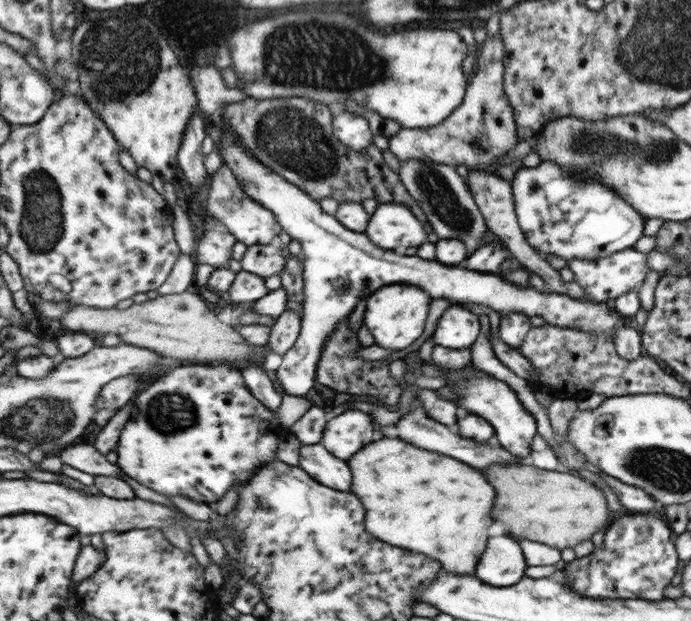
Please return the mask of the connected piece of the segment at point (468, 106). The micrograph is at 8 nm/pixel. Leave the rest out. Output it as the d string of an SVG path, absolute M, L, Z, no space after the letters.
M499 33L495 37L486 36L478 51L478 63L475 65L473 81L466 90L466 98L449 119L431 128L404 128L389 138L389 150L400 162L417 158L453 167L464 164L467 167L483 168L485 164L494 166L497 160L501 160L519 143L511 102L504 92L503 46L503 38Z

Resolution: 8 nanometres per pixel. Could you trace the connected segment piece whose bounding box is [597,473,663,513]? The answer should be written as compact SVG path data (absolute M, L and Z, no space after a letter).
M606 473L597 475L598 478L607 482L608 486L618 497L620 504L628 510L628 513L656 513L662 511L663 505L652 499L652 496L644 493L640 488L626 486L626 484L622 484L617 478L608 476Z

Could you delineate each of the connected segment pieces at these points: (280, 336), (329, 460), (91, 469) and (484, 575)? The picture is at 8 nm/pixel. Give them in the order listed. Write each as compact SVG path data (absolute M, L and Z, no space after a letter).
M286 309L286 312L277 318L273 327L270 346L273 352L284 356L297 343L303 329L303 316L296 309Z
M322 444L304 445L301 452L301 467L324 486L334 486L334 490L350 490L352 474L344 459L338 460Z
M78 444L64 450L60 457L63 462L74 469L97 476L120 476L122 468L112 464L102 452L98 452L96 445Z
M508 536L490 537L474 576L490 586L514 586L525 577L527 564L519 542Z

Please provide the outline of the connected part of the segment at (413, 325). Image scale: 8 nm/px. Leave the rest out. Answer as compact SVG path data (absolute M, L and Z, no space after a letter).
M384 286L365 301L367 305L361 321L366 324L378 346L398 351L408 348L416 342L416 338L422 336L430 308L430 296L418 286Z

